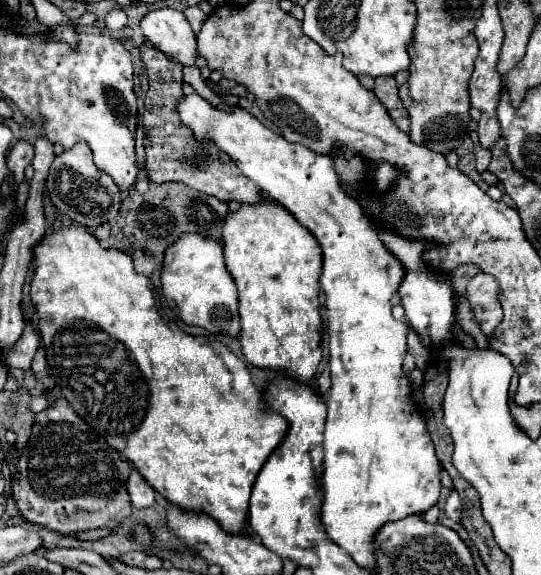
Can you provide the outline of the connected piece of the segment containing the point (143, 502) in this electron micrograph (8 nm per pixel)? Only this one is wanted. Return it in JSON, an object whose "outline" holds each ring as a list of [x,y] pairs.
{"outline":[[[132,471],[130,479],[128,479],[128,493],[130,493],[130,501],[136,509],[146,509],[156,503],[154,501],[156,491],[144,481],[144,477],[138,471]]]}

